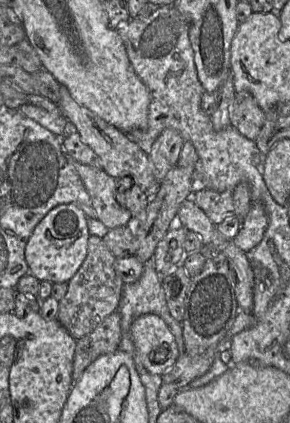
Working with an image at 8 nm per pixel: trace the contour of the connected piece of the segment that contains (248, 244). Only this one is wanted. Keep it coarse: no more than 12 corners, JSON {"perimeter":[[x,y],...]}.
{"perimeter":[[252,202],[234,244],[250,252],[262,240],[268,217],[260,202]]}

